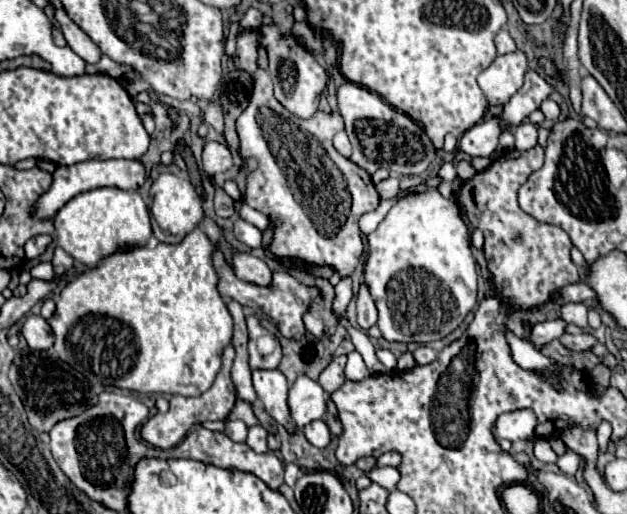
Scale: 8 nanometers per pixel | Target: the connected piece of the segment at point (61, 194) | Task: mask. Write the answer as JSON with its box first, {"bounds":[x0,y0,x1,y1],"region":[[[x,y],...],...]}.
{"bounds":[33,159,145,221],"region":[[[89,159],[77,165],[69,165],[69,167],[57,167],[53,173],[53,185],[49,187],[49,191],[45,191],[35,205],[33,217],[37,217],[39,221],[45,219],[53,219],[53,215],[67,203],[71,201],[75,195],[85,193],[89,189],[99,189],[99,187],[117,187],[117,189],[131,189],[137,191],[143,183],[145,183],[145,165],[137,159],[137,161],[129,161],[129,159],[113,159],[113,161],[101,161],[101,159]]]}

